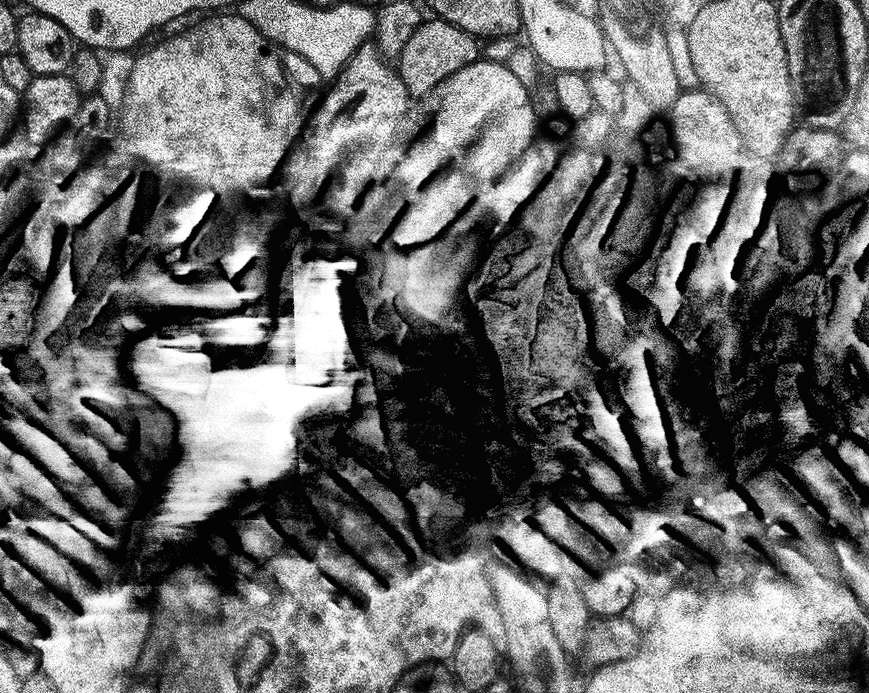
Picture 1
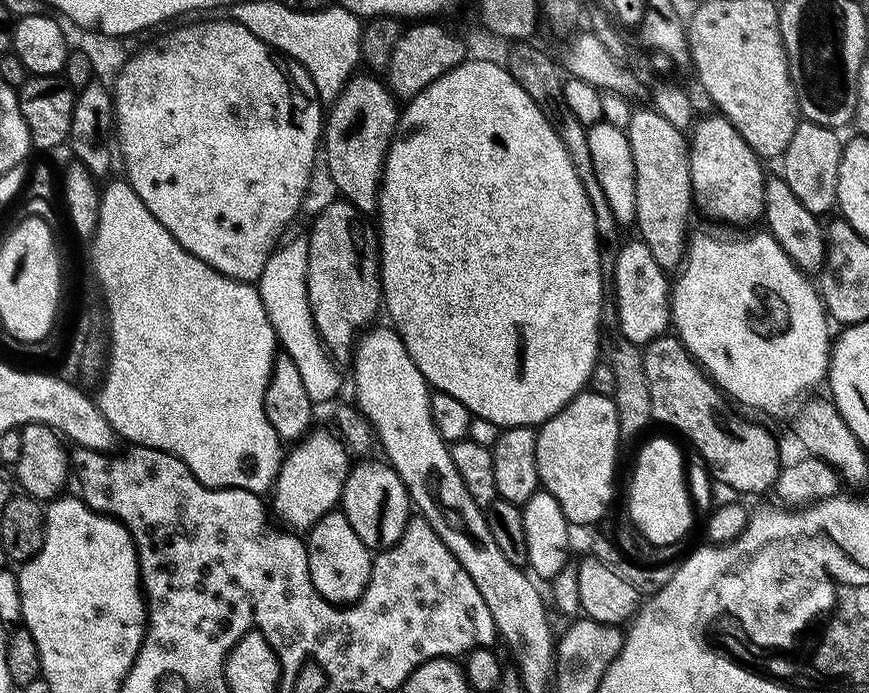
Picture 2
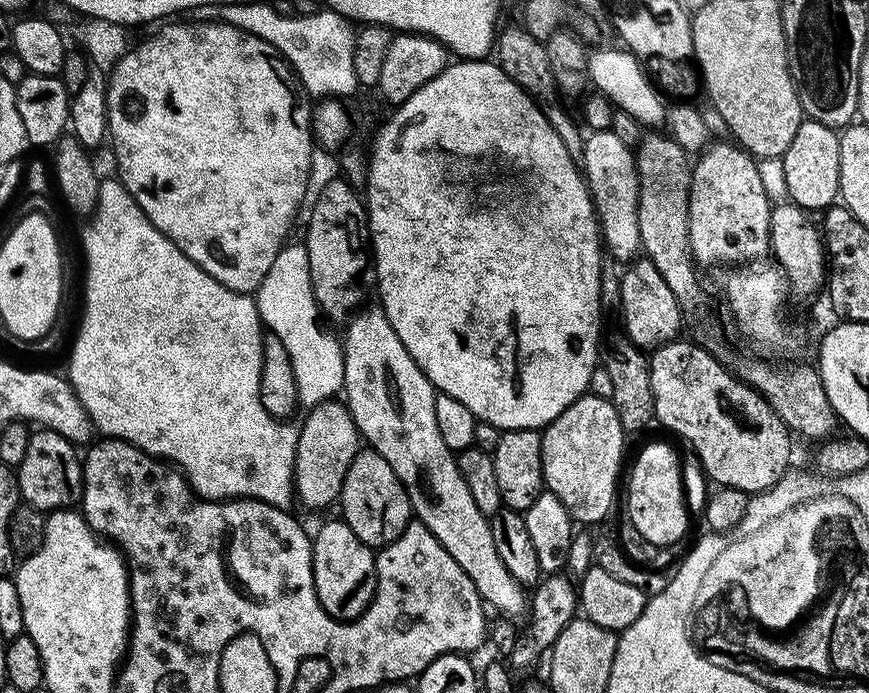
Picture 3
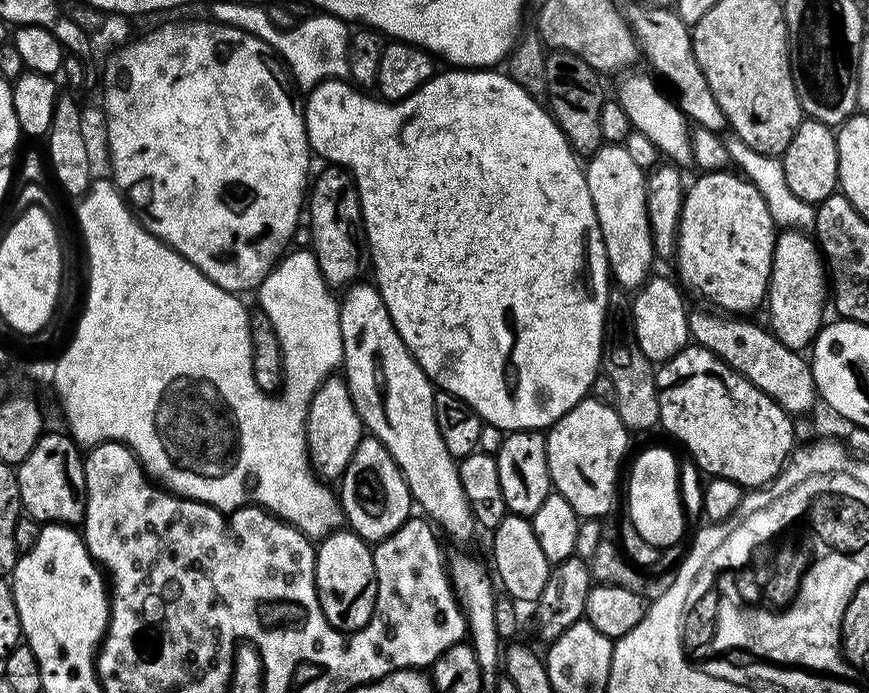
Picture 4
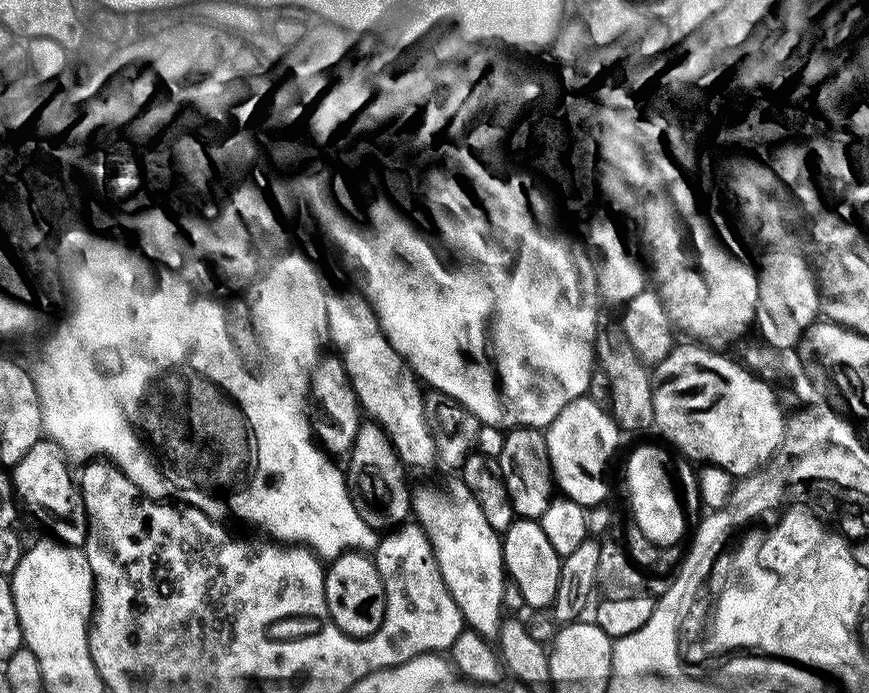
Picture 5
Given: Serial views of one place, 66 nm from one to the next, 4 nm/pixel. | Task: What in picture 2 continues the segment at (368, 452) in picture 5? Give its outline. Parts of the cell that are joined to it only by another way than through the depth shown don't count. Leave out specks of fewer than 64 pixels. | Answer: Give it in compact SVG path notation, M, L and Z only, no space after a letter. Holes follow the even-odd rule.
M361 459L349 467L344 483L342 511L350 526L354 526L354 534L362 538L368 549L376 550L400 541L410 519L410 501L402 478L392 469L391 464L383 459L372 459Z

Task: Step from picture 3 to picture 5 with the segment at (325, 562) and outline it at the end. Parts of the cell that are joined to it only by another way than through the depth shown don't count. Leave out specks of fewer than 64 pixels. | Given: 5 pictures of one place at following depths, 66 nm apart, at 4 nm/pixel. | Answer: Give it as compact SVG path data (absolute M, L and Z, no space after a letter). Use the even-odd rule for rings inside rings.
M360 550L340 553L324 573L324 601L328 617L347 636L363 638L374 634L384 617L384 587L375 559Z

